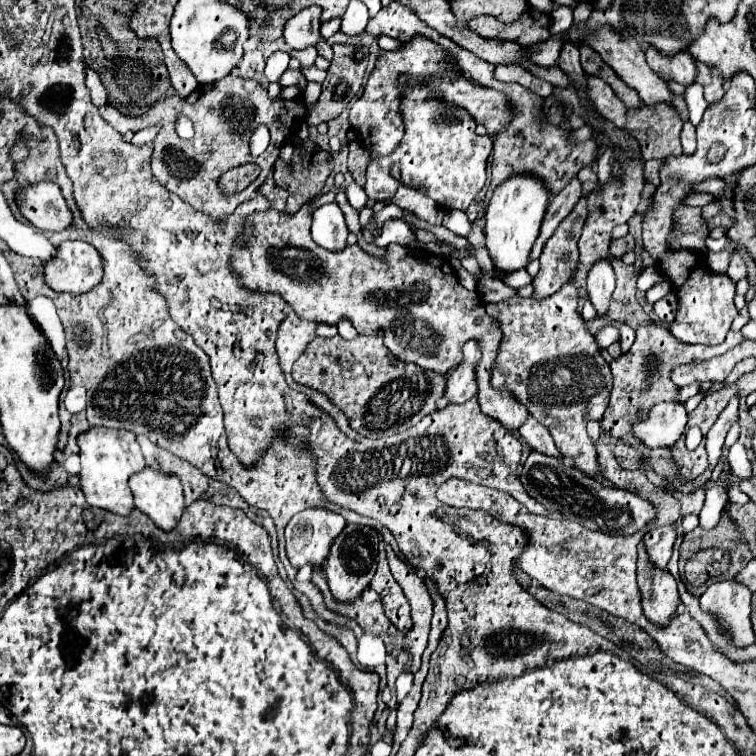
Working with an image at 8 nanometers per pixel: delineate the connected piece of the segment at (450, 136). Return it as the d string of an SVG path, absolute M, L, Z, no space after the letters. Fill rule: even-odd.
M412 87L404 91L402 117L406 123L406 133L396 151L388 157L380 157L368 165L366 171L366 193L374 201L384 201L392 197L398 185L426 187L430 195L442 209L462 209L474 201L476 193L486 181L486 161L492 151L490 135L476 135L476 121L468 111L444 103L432 87ZM390 165L400 165L400 179L390 175Z

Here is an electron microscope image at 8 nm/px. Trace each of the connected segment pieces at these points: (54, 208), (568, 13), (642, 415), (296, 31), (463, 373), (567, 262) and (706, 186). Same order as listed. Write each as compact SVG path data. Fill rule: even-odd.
M50 181L20 189L16 203L22 215L40 231L66 231L74 227L72 211L68 209L60 187Z
M558 6L556 11L552 11L550 14L551 24L550 33L552 35L556 35L556 33L560 33L560 31L568 31L570 27L573 25L573 9L567 6L561 7Z
M658 325L640 327L636 331L636 341L630 347L630 351L622 353L618 359L614 359L610 363L610 369L614 375L614 389L612 389L610 405L600 421L602 429L614 441L622 441L624 445L636 449L638 455L642 455L642 457L648 455L650 447L644 447L644 443L640 443L640 439L636 439L632 435L632 427L640 419L646 419L656 403L662 403L662 401L676 403L678 401L680 387L676 387L676 383L672 383L672 379L670 379L672 367L678 367L680 363L690 363L690 361L696 361L696 345L686 345L686 343L674 339L668 333L668 329L658 327Z
M316 5L294 15L284 27L284 39L292 49L316 47L322 57L332 59L332 49L320 33L320 25L322 25L320 15L322 15L322 7Z
M474 339L464 345L464 359L462 359L460 367L456 367L456 371L448 373L446 397L450 399L450 403L464 403L476 395L476 363L478 361L480 361L480 347L476 347L476 339Z
M580 197L580 201L576 203L576 207L572 209L572 213L558 225L558 229L554 231L554 235L546 241L544 251L540 255L540 273L534 277L532 285L534 285L534 297L536 299L544 299L552 293L556 293L564 281L568 281L572 277L572 271L578 265L578 239L580 239L580 231L584 229L584 219L588 217L588 205L586 205L586 197Z
M708 179L708 181L702 181L696 187L696 191L706 191L706 193L710 193L714 197L720 197L724 193L724 187L726 187L726 183L722 179Z

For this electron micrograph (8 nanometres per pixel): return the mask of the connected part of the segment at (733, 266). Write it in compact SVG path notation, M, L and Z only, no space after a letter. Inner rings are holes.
M734 250L732 252L729 267L726 273L734 282L738 282L747 276L745 262L738 250Z

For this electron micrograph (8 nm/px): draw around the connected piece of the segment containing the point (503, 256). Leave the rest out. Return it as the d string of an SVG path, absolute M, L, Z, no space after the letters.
M532 173L508 177L500 183L486 209L486 249L498 271L510 273L528 265L528 253L540 233L540 225L548 207L548 185Z

